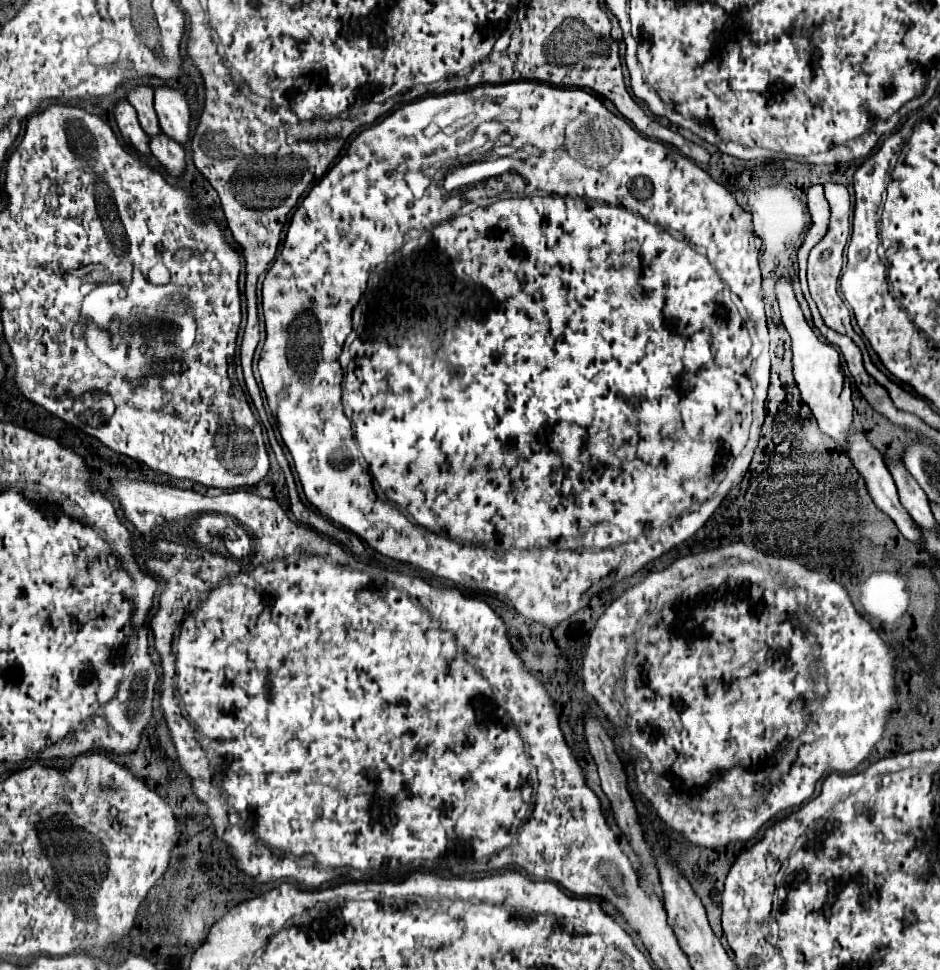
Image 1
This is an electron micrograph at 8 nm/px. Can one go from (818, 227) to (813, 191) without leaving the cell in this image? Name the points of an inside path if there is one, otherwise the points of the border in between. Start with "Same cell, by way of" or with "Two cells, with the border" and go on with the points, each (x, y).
Same cell, by way of (819, 227)

